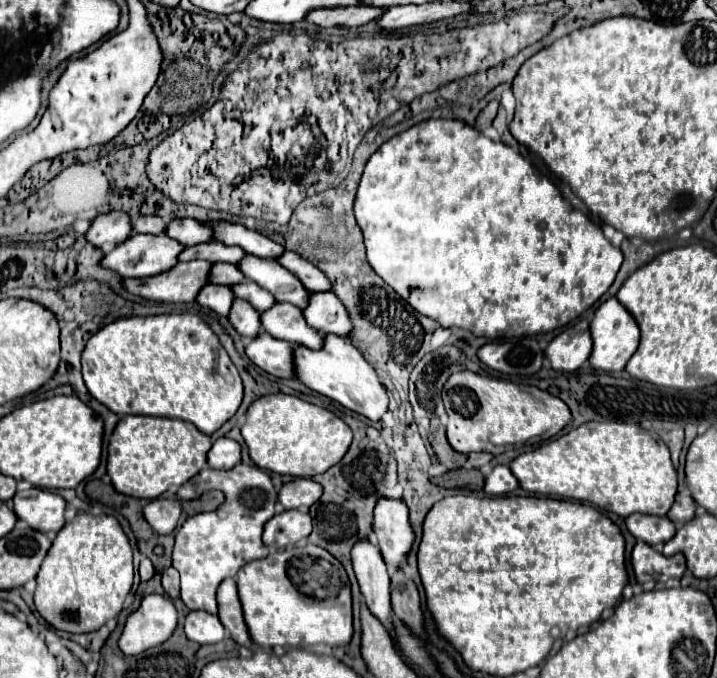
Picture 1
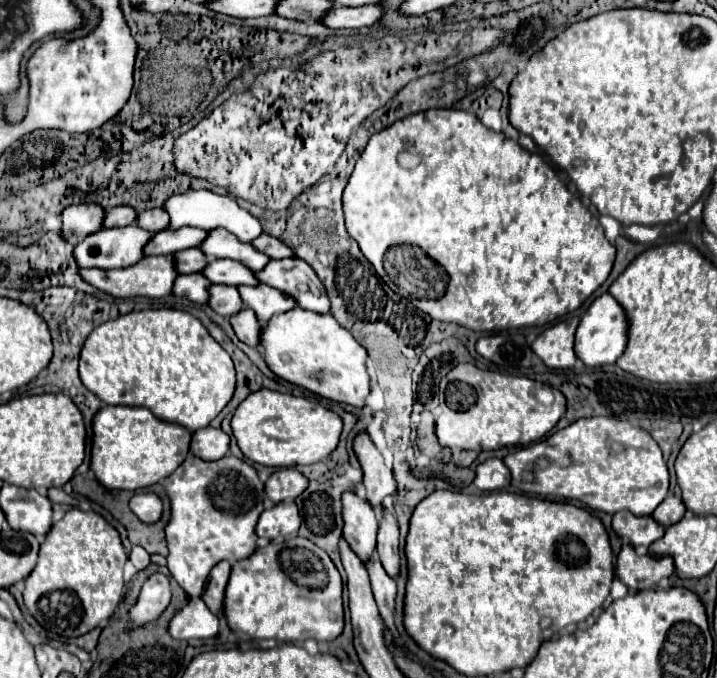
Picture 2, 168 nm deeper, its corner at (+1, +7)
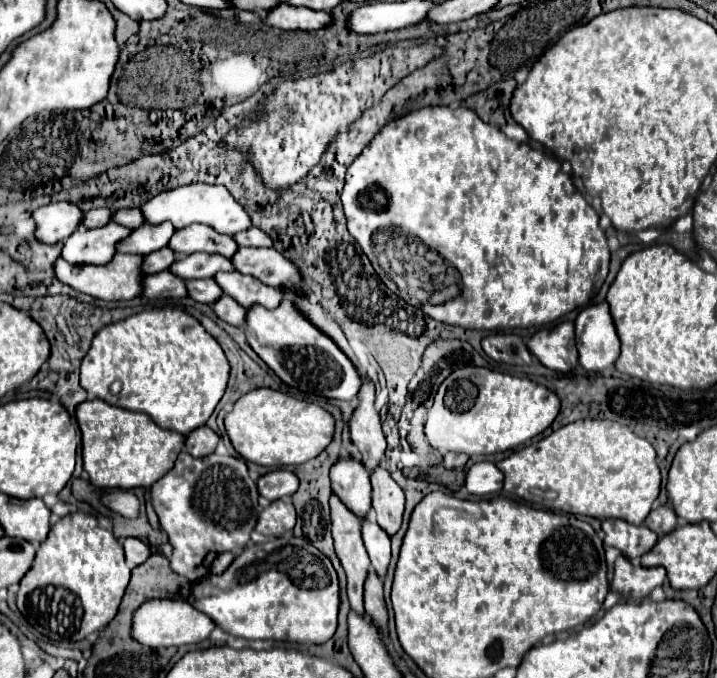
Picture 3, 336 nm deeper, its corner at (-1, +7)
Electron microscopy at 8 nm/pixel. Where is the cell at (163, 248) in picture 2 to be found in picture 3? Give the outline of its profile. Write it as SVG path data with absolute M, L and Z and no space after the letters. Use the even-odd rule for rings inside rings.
M164 222L164 224L142 224L128 238L124 238L116 248L118 248L118 252L124 252L124 254L146 256L150 252L166 248L168 242L170 242L170 236L174 232L176 232L176 228L170 222Z

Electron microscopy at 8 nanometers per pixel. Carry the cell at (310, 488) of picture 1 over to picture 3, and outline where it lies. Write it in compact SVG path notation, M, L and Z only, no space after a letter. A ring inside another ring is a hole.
M284 468L272 470L258 480L260 496L268 498L270 502L284 496L292 496L296 490L298 490L298 478L294 476L294 472L284 470Z

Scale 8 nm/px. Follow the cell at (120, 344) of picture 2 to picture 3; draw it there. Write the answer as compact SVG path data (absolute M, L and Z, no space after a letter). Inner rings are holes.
M172 308L138 312L134 316L104 326L94 336L92 346L84 356L80 368L80 386L90 396L96 396L104 402L110 402L126 410L146 412L154 422L158 422L160 428L174 430L184 436L190 434L194 428L206 424L216 404L224 396L228 378L230 378L230 364L222 348L218 348L218 342L202 328L202 324L196 318L192 318L184 310L172 310ZM114 380L122 382L122 392L118 396L112 396L108 392L108 386Z

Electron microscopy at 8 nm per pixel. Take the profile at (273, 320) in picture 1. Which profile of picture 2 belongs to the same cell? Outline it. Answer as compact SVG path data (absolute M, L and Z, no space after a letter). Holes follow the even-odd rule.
M256 284L256 286L236 286L244 306L252 308L262 322L266 322L268 318L272 318L274 314L280 312L288 312L292 306L296 306L296 302L292 300L292 296L268 286L268 284ZM254 290L254 292L252 292Z

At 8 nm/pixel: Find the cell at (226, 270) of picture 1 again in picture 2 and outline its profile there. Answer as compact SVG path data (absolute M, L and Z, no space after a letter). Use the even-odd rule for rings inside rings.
M188 248L188 250L180 250L174 254L174 264L176 264L178 274L192 274L204 268L206 256L202 256L198 248Z

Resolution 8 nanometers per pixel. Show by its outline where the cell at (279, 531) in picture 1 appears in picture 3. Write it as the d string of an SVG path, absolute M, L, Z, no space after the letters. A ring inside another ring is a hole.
M280 498L262 510L256 524L256 532L264 536L280 536L284 532L292 532L294 526L296 526L296 510L292 506L292 500Z

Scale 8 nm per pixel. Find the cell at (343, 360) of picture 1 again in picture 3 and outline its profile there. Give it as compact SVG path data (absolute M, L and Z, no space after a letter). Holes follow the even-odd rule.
M286 294L276 310L252 306L246 314L246 336L252 350L274 370L288 386L324 398L352 400L362 386L362 378L350 358L334 344L330 336L320 332Z

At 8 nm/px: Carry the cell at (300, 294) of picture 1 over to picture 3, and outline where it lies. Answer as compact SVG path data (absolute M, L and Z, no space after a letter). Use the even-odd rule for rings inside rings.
M192 224L184 230L178 230L172 236L168 246L176 252L176 258L190 256L196 252L222 254L222 256L230 258L230 256L234 256L234 252L238 252L238 244L234 238L222 236L220 232L214 232L214 228L202 226L202 224Z

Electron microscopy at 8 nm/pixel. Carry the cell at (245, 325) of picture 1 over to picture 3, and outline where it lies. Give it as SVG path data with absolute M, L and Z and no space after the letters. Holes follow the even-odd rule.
M186 280L186 288L190 292L190 298L202 304L214 304L218 296L224 296L222 288L218 288L214 280Z

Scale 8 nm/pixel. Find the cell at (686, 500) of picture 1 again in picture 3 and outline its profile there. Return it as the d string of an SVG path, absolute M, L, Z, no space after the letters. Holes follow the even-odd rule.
M658 506L656 510L652 510L648 514L644 524L662 538L662 536L666 536L668 532L672 532L678 526L678 516L676 516L672 506Z

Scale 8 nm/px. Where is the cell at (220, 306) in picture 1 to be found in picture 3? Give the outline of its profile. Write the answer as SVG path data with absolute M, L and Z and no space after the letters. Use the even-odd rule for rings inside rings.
M158 272L144 278L144 298L186 298L186 282L172 272Z

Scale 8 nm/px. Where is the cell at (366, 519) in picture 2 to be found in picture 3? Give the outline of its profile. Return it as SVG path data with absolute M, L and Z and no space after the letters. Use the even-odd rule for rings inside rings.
M338 460L330 470L334 494L360 520L370 514L370 472L356 460Z

